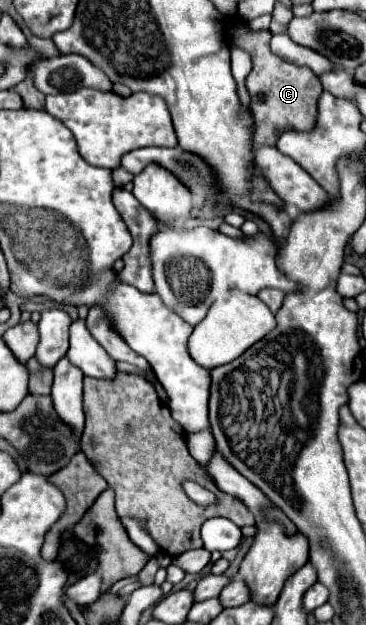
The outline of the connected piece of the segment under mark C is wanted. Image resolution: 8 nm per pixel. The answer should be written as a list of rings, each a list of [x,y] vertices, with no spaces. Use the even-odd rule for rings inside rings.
[[[225,16],[223,18],[223,30],[225,40],[229,48],[241,48],[251,56],[253,68],[247,76],[247,90],[251,94],[249,112],[255,120],[253,130],[253,144],[269,144],[275,146],[277,136],[283,130],[309,130],[315,124],[317,118],[317,100],[323,92],[321,82],[309,68],[301,68],[295,64],[289,64],[275,56],[269,48],[271,32],[269,30],[251,30],[249,24],[241,16]]]

